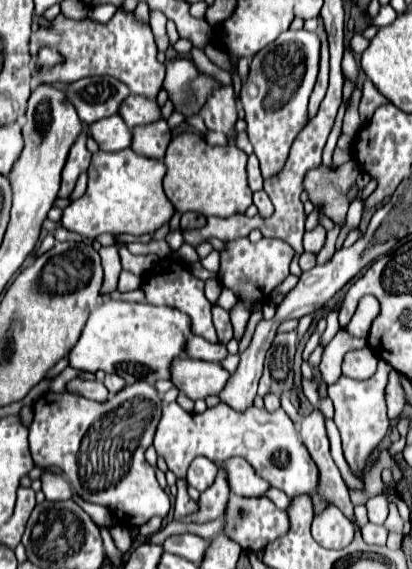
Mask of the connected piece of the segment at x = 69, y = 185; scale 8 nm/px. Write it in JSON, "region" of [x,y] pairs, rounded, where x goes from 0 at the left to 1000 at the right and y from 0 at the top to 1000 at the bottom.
{"region":[[[192,237],[192,244],[182,248],[182,255],[172,258],[167,265],[167,276],[163,276],[163,286],[153,293],[153,311],[148,311],[148,332],[143,332],[143,346],[148,350],[163,350],[167,339],[177,336],[182,329],[182,318],[187,311],[211,301],[216,293],[216,283],[221,283],[221,269],[206,262],[206,237]]]}

